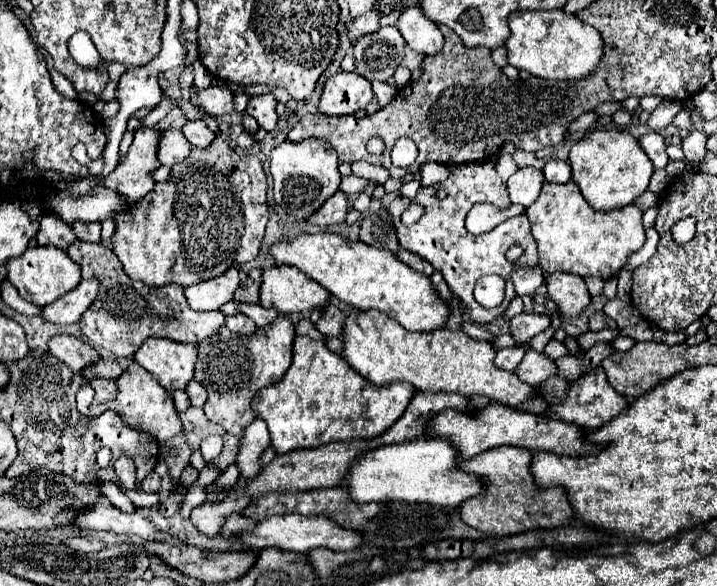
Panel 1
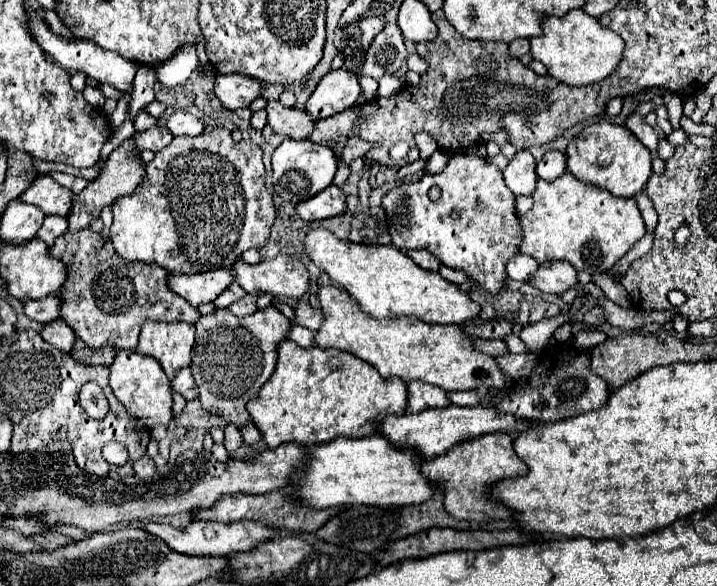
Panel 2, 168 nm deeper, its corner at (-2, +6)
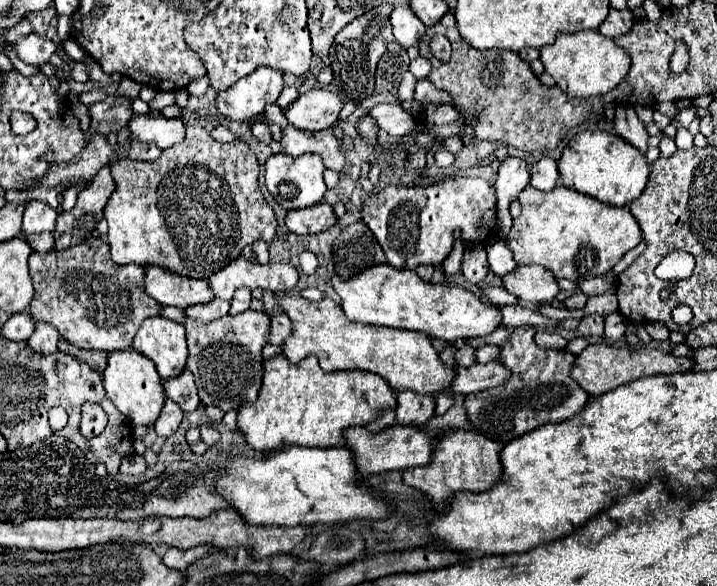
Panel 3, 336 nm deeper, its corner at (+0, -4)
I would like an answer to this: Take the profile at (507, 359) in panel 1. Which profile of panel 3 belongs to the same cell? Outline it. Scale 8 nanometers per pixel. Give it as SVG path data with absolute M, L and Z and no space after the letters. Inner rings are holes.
M461 346L457 352L455 352L455 364L457 366L473 366L475 364L475 348L471 346Z

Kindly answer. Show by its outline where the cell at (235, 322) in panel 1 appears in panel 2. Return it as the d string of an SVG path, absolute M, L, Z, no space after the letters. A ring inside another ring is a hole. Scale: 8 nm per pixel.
M245 294L241 300L237 300L237 302L233 302L231 306L229 306L229 310L235 314L235 316L239 316L239 318L243 318L243 316L251 316L253 312L257 312L257 298L255 296L251 296L251 294Z

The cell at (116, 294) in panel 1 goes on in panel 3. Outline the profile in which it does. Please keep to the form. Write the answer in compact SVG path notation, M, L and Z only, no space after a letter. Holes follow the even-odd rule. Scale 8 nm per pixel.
M89 238L69 250L33 252L29 256L29 274L35 296L29 304L29 316L35 322L47 322L71 344L87 350L127 350L133 344L141 322L159 314L159 302L143 292L145 270L137 264L113 264L109 246L99 238Z

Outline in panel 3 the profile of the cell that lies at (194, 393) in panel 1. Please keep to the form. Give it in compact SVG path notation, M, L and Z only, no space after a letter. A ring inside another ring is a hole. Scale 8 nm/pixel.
M187 368L179 376L163 380L163 388L167 398L177 402L183 412L193 412L199 406L197 386L193 382L193 374Z

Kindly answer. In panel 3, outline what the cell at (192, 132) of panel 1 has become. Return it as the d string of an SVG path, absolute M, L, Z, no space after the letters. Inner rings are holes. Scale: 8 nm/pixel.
M135 114L127 128L133 142L155 142L161 150L175 146L185 138L185 124L181 118Z

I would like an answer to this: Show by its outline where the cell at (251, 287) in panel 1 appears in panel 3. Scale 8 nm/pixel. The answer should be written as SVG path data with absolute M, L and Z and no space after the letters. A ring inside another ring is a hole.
M211 300L207 304L197 304L197 306L185 308L185 316L195 318L195 320L203 320L203 322L221 318L227 312L229 312L229 302L225 302L225 300Z

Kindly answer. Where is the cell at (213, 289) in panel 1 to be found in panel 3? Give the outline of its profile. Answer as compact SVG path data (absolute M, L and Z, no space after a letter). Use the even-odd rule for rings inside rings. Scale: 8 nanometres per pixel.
M145 266L145 294L157 300L161 306L177 306L185 310L193 304L205 304L213 300L207 280L193 280L179 276L163 266Z

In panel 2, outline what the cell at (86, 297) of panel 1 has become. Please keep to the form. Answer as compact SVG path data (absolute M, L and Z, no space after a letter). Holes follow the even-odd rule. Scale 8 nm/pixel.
M51 294L43 300L27 300L25 314L31 320L37 320L41 324L49 324L49 322L61 318L61 304L63 304L63 300L59 298L59 294Z

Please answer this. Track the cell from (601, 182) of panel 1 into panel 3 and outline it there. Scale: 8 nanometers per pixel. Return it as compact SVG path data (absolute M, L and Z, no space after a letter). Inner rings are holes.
M603 130L575 134L557 160L557 168L561 182L567 188L593 196L611 206L627 206L629 202L633 202L643 192L649 176L645 154L633 150L633 146L629 146L629 142L625 142L623 138L617 138L617 134Z

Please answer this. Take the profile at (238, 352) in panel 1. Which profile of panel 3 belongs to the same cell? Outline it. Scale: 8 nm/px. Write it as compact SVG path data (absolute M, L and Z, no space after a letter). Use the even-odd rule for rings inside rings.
M245 310L237 316L227 314L213 322L201 322L191 318L185 320L189 344L187 368L191 368L195 376L201 404L217 406L223 412L229 412L237 410L245 402L257 400L263 378L261 348L267 344L269 322L271 320L267 314L255 310Z

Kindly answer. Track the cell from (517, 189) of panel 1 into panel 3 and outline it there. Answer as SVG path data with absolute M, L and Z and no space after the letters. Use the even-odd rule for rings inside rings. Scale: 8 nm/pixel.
M505 158L497 170L497 180L493 184L497 196L497 236L505 238L511 226L509 204L519 192L529 184L529 168L521 158Z

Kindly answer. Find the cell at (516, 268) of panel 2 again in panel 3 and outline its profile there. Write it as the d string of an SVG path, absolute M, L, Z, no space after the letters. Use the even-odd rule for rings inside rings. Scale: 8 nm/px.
M501 238L491 240L485 246L485 250L487 250L487 256L489 256L489 268L495 272L495 276L501 278L501 276L509 274L509 270L515 270L517 268L517 264L513 260L513 254L507 248L505 240L501 240Z

